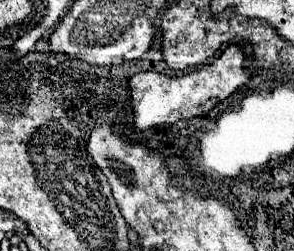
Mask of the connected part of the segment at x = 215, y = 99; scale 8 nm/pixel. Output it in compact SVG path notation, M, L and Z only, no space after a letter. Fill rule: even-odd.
M230 45L218 59L210 65L204 65L182 77L168 77L160 73L136 73L130 77L130 105L134 111L134 127L138 131L156 127L156 125L172 125L182 119L192 119L210 111L216 103L224 101L232 95L240 85L248 83L250 73L244 73L244 53L240 47Z

